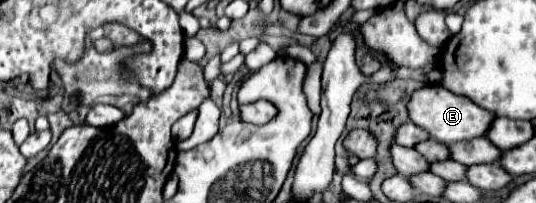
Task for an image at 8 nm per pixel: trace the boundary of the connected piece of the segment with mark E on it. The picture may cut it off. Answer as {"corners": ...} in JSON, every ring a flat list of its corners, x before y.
{"corners":[[424,84,422,88,414,90,406,108,408,108,408,118,416,126,426,130,430,138,442,144,452,144,466,138,484,136,494,116,494,114,488,114,488,110,480,110,480,106,476,106,472,100,464,96,456,96,450,90,444,90,440,84]]}

